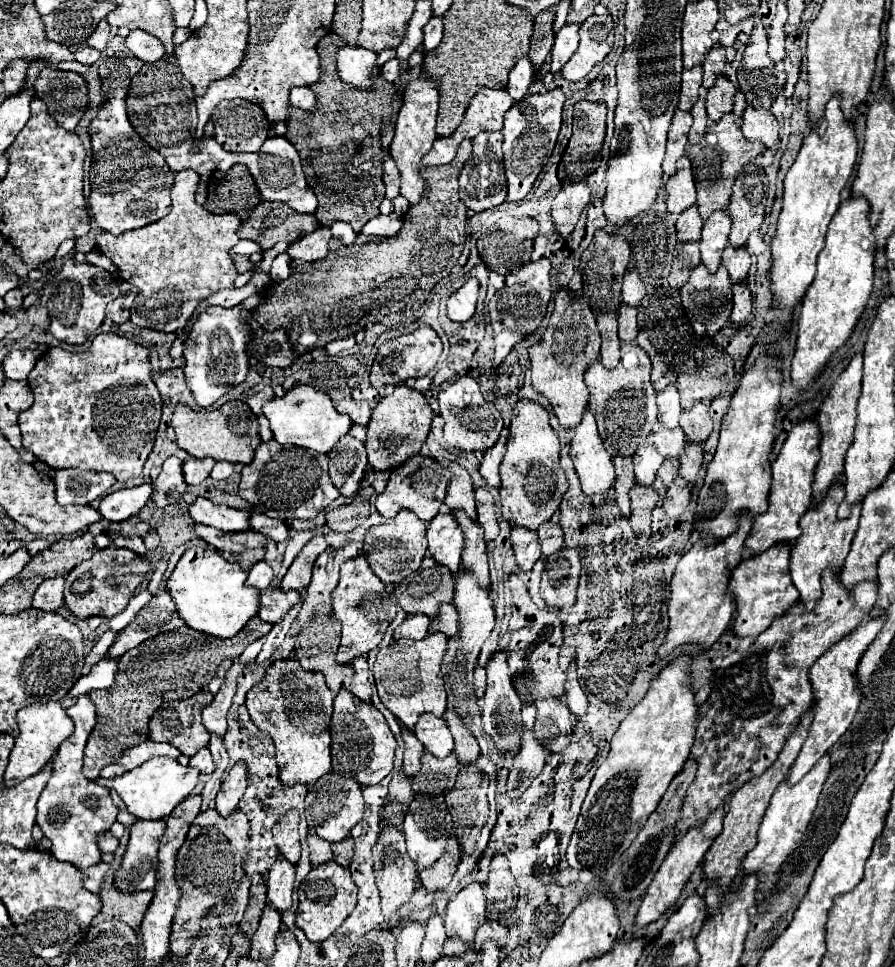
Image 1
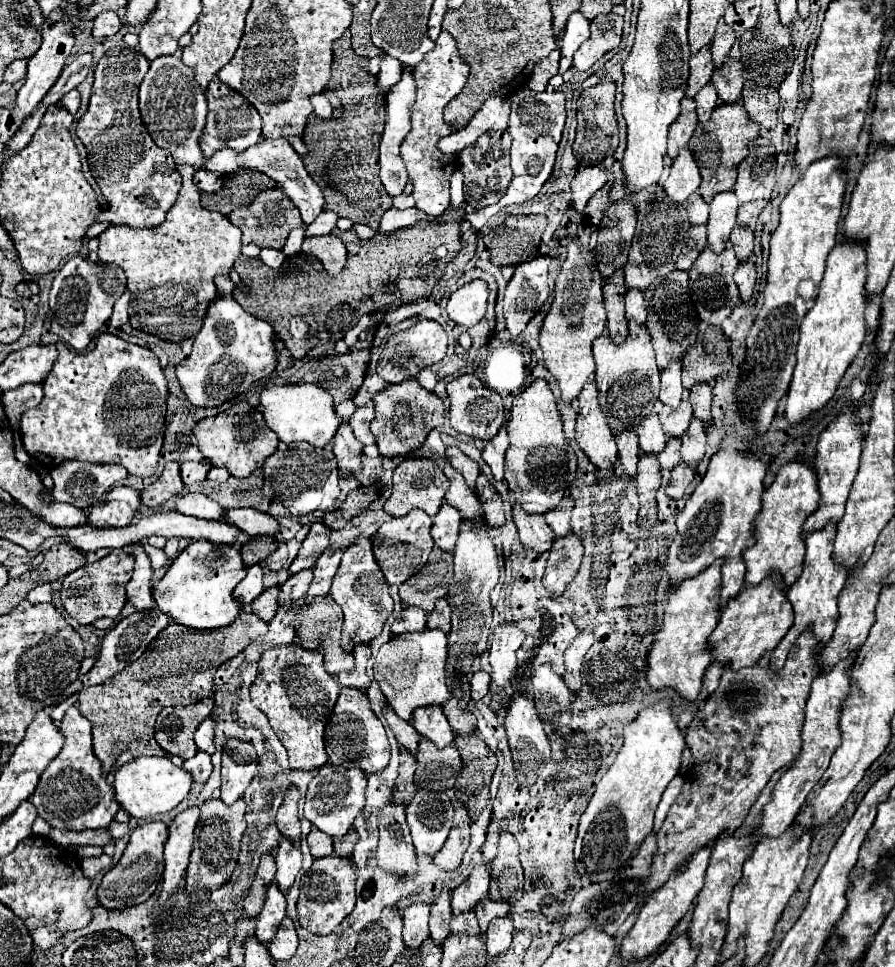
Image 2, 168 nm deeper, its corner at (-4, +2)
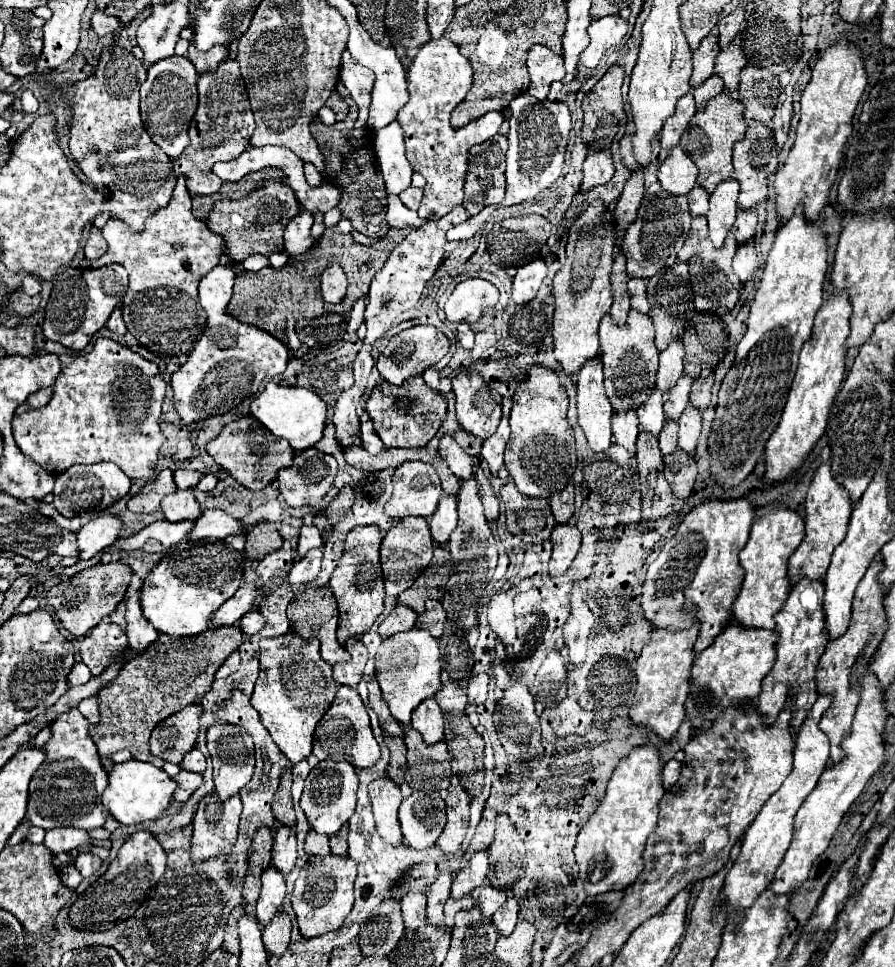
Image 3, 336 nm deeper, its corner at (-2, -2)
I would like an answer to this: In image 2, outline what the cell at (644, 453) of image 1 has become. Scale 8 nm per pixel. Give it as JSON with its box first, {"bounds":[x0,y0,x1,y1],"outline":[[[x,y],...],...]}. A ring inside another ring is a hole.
{"bounds":[637,412,667,456],"outline":[[[651,412],[647,414],[639,426],[637,426],[637,436],[639,436],[639,446],[641,446],[641,452],[643,454],[653,454],[657,456],[663,448],[665,448],[665,442],[667,442],[667,436],[661,428],[661,422],[659,422],[659,414],[657,412]]]}

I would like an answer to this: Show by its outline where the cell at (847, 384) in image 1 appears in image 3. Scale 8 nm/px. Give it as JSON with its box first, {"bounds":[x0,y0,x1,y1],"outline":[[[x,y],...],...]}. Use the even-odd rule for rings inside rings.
{"bounds":[789,462,851,584],"outline":[[[823,462],[809,486],[805,500],[805,538],[799,548],[789,558],[789,578],[791,584],[799,582],[799,578],[807,576],[811,580],[821,580],[827,572],[831,554],[839,542],[843,542],[847,534],[847,522],[851,516],[851,498],[849,492],[835,480],[831,472],[831,462]]]}

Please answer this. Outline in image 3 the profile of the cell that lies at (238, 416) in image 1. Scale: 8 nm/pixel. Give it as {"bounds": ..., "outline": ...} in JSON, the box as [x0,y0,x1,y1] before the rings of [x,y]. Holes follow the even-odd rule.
{"bounds":[207,416,293,490],"outline":[[[243,416],[235,422],[229,422],[223,426],[217,438],[207,442],[207,452],[213,456],[213,460],[227,470],[229,476],[233,476],[241,486],[249,490],[261,490],[271,480],[275,480],[275,474],[283,466],[291,466],[293,450],[287,440],[273,436],[257,418]]]}

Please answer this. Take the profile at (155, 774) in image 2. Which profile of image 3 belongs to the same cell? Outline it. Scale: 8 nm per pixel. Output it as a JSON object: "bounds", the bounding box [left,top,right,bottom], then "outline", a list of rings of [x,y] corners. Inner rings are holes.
{"bounds":[103,760,177,824],"outline":[[[127,760],[123,764],[115,764],[109,772],[109,786],[103,792],[103,806],[121,824],[141,824],[159,818],[169,808],[175,788],[177,782],[169,778],[163,768],[157,768],[151,762]]]}

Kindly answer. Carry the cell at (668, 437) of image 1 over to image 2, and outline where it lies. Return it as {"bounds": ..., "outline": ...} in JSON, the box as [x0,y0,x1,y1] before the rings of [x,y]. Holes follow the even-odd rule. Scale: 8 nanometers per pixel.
{"bounds":[659,400,693,436],"outline":[[[689,400],[681,402],[677,408],[665,406],[665,408],[659,412],[663,430],[665,430],[667,436],[681,436],[681,434],[687,430],[691,416],[693,416],[693,410],[691,410],[691,402],[689,402]]]}

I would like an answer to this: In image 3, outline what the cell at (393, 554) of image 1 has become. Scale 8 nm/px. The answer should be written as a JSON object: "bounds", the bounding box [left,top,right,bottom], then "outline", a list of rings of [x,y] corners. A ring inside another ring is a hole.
{"bounds":[379,516,433,596],"outline":[[[419,516],[403,518],[397,526],[393,526],[385,534],[379,554],[381,554],[381,568],[383,568],[383,578],[385,578],[385,592],[389,596],[399,596],[427,568],[433,556],[433,538],[431,538],[429,524],[425,522],[425,518],[419,518]]]}

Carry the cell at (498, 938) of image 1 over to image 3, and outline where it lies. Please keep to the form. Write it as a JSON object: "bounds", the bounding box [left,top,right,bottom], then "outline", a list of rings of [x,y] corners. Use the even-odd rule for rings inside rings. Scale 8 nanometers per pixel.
{"bounds":[471,886,507,918],"outline":[[[481,886],[479,890],[471,892],[473,900],[477,902],[477,908],[481,910],[483,918],[491,918],[505,902],[507,902],[507,896],[503,890],[497,890],[493,886]]]}

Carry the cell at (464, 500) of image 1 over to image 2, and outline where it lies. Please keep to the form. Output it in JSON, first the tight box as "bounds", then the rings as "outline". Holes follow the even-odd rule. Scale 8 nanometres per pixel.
{"bounds":[445,446,479,488],"outline":[[[449,446],[449,448],[445,450],[445,456],[447,456],[447,460],[451,462],[451,466],[463,474],[465,482],[467,482],[471,488],[475,488],[475,478],[479,476],[479,466],[477,466],[477,462],[471,460],[469,456],[465,456],[465,454],[463,454],[459,448],[455,448],[455,446]]]}

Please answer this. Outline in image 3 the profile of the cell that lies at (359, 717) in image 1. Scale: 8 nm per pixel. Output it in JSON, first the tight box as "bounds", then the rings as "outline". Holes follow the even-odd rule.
{"bounds":[313,686,381,768],"outline":[[[341,686],[331,708],[327,714],[321,718],[319,726],[315,728],[315,738],[313,738],[313,754],[319,760],[347,760],[355,768],[371,768],[379,762],[381,750],[379,744],[371,732],[369,716],[365,712],[365,706],[361,702],[361,696],[357,690],[351,690],[347,686]]]}

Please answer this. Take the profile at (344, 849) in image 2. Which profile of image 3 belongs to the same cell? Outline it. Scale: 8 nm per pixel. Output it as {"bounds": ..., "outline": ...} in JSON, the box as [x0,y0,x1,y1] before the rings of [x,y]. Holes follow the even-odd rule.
{"bounds":[329,828,349,856],"outline":[[[341,828],[337,834],[333,834],[329,840],[331,840],[331,854],[335,856],[347,856],[347,832],[349,828]]]}

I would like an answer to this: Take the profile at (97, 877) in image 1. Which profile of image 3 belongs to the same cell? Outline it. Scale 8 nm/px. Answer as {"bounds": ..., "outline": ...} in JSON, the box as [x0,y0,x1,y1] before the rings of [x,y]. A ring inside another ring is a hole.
{"bounds":[75,852,103,876],"outline":[[[89,852],[79,854],[77,860],[75,860],[75,868],[81,872],[81,876],[95,874],[101,868],[101,864],[103,864],[103,860],[97,858],[97,856],[93,856],[93,854],[89,854]]]}

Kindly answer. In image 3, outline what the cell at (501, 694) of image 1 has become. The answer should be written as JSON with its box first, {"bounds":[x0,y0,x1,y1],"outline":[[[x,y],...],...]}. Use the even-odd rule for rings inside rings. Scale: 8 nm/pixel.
{"bounds":[487,592,517,644],"outline":[[[497,592],[487,608],[491,630],[503,644],[513,644],[517,638],[515,614],[513,614],[513,598],[511,592]]]}

